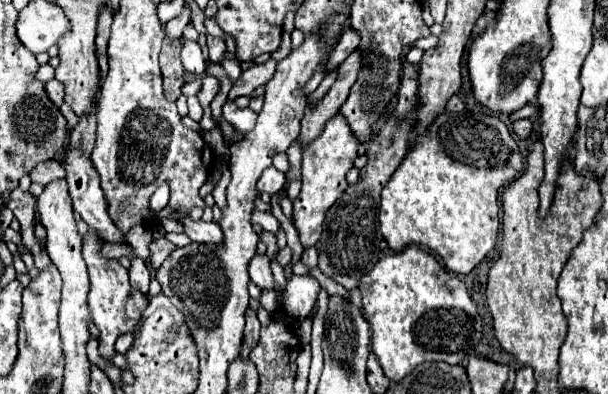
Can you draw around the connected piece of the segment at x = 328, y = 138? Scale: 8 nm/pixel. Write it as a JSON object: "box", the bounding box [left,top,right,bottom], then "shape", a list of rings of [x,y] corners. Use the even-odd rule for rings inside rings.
{"box":[294,112,360,248],"shape":[[[336,112],[326,122],[324,132],[302,150],[302,190],[300,196],[294,200],[294,224],[300,232],[300,240],[304,248],[314,246],[320,240],[326,212],[348,188],[346,172],[352,168],[354,160],[358,158],[358,148],[360,142],[352,138],[352,128],[348,126],[348,122],[344,122],[344,116]]]}

